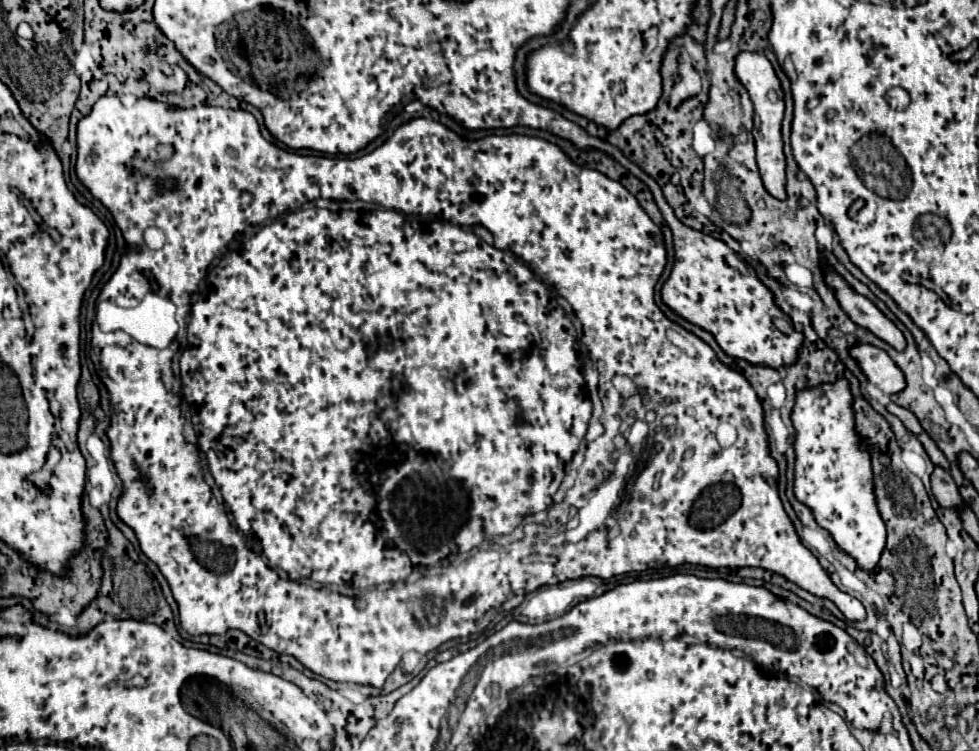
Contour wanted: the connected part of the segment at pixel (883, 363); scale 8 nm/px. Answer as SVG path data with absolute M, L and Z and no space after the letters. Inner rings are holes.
M855 343L849 347L849 355L857 361L859 369L863 371L863 375L875 383L881 391L889 393L897 393L905 387L905 377L899 371L899 367L891 361L891 357L875 347L875 345L863 345L863 343Z

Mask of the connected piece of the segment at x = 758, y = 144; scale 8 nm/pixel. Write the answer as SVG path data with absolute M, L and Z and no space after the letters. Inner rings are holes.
M751 51L737 53L735 57L735 75L739 77L741 85L747 89L751 103L755 107L755 129L753 129L753 139L755 139L755 153L757 153L757 167L761 171L763 185L769 195L775 199L785 199L785 155L783 155L783 141L781 141L781 119L783 119L783 91L781 83L773 71L773 65L769 63L767 57Z

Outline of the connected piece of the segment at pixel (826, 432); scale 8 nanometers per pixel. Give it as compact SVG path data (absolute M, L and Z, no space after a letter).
M843 379L835 385L799 391L791 415L797 429L795 497L813 511L815 521L831 533L839 549L849 553L861 569L871 571L885 547L885 523L875 507L871 461L859 445L851 403L849 383Z

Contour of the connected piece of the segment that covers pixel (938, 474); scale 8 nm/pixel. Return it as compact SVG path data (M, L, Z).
M935 467L933 475L931 475L931 491L933 491L933 495L935 495L935 499L941 507L959 507L959 505L963 505L951 475L941 467Z

